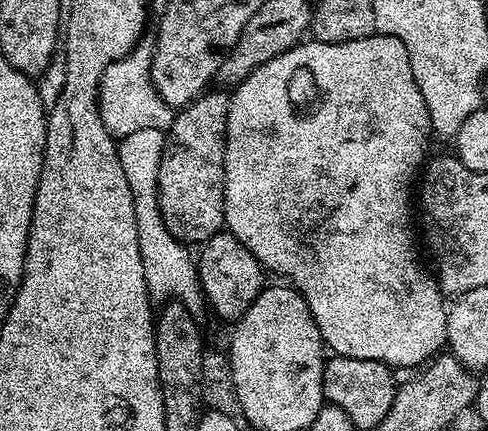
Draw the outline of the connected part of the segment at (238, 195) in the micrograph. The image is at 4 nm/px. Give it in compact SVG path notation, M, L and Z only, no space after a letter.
M372 33L367 38L360 40L348 40L347 42L316 42L313 40L303 40L297 46L293 46L288 52L284 52L280 56L276 56L272 60L268 60L264 64L260 64L260 68L256 68L244 81L239 82L233 87L230 94L230 108L228 110L228 120L226 121L226 225L225 229L232 236L236 236L236 240L240 240L240 244L244 244L244 248L248 248L248 252L252 252L252 256L256 256L256 260L262 265L263 271L279 274L279 279L285 280L289 285L293 286L299 294L304 296L304 300L308 304L308 308L312 312L312 316L316 320L316 324L320 328L320 336L323 343L327 347L331 346L331 351L340 356L352 356L360 360L376 360L383 362L384 365L391 368L399 368L398 366L414 366L421 367L423 364L429 363L447 345L446 341L446 311L447 303L444 301L442 289L438 286L438 279L433 273L426 274L426 270L422 267L422 262L418 259L418 250L414 247L414 230L410 227L410 189L415 189L416 179L419 177L420 171L423 169L424 163L427 161L428 153L426 149L430 146L430 138L432 139L432 131L430 128L430 117L428 116L428 108L424 104L424 96L420 96L420 88L416 88L416 76L412 76L412 64L408 64L408 48L404 48L404 44L396 36L388 36L387 34Z

